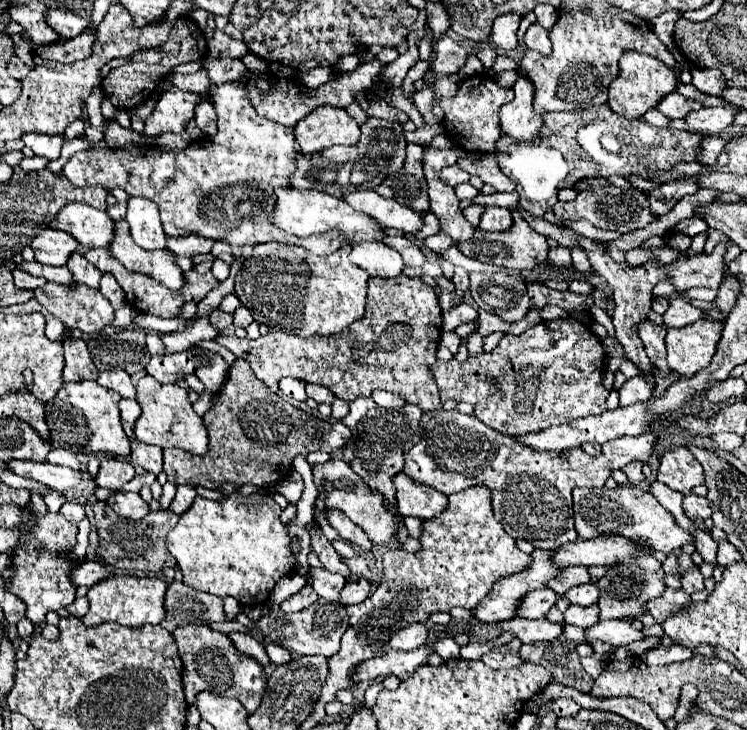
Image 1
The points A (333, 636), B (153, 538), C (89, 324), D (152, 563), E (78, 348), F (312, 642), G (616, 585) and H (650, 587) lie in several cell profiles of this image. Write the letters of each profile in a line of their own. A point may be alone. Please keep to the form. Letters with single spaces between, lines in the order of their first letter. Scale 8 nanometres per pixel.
A F
B D
C
E
G H

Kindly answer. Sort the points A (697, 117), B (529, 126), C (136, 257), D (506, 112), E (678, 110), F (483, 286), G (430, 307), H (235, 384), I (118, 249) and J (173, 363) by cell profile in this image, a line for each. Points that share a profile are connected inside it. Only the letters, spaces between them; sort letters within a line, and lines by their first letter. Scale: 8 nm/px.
A
B D
C I
E
F
G
H
J

